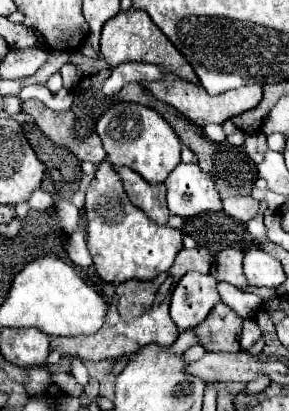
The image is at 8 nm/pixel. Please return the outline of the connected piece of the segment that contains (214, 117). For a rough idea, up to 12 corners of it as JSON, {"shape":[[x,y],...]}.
{"shape":[[181,78],[143,82],[197,126],[255,108],[259,84],[207,94]]}

